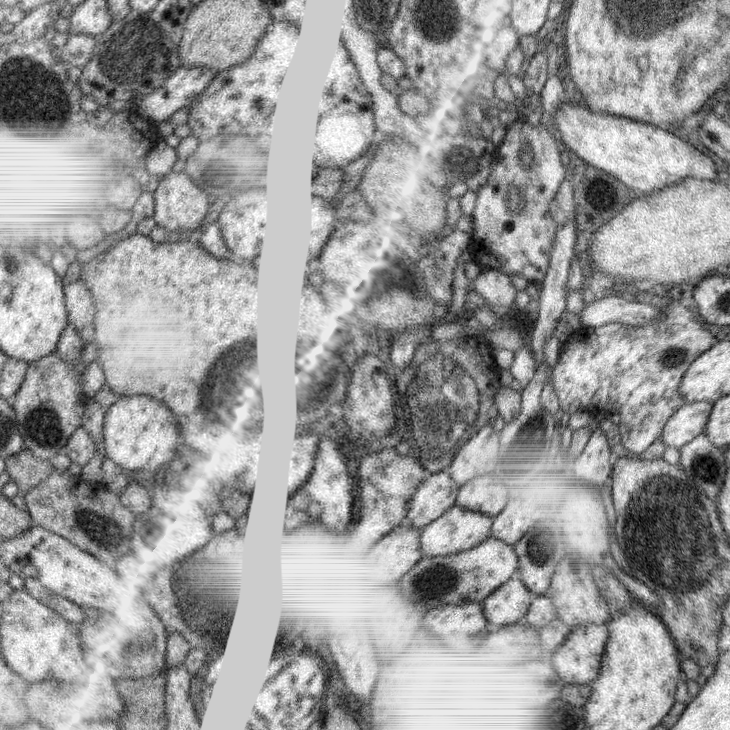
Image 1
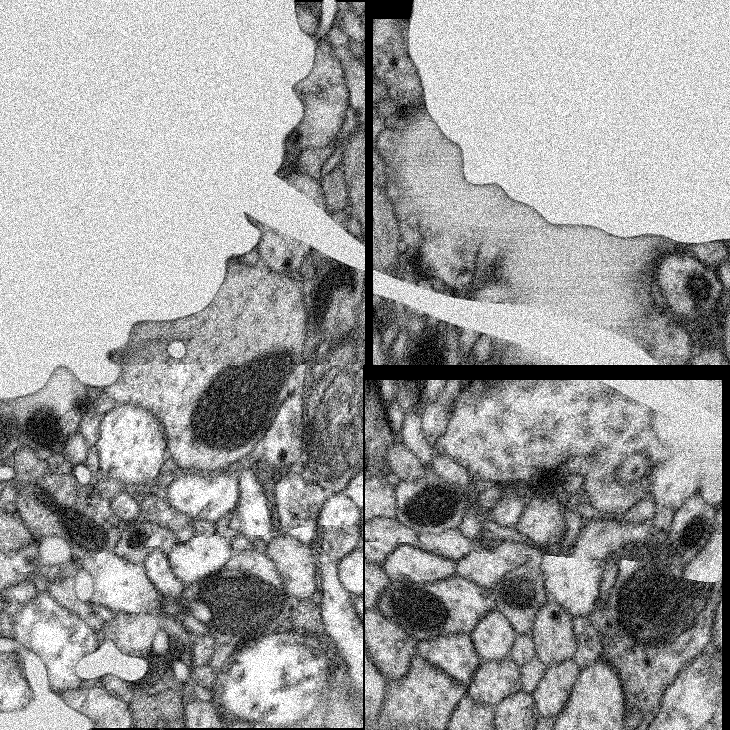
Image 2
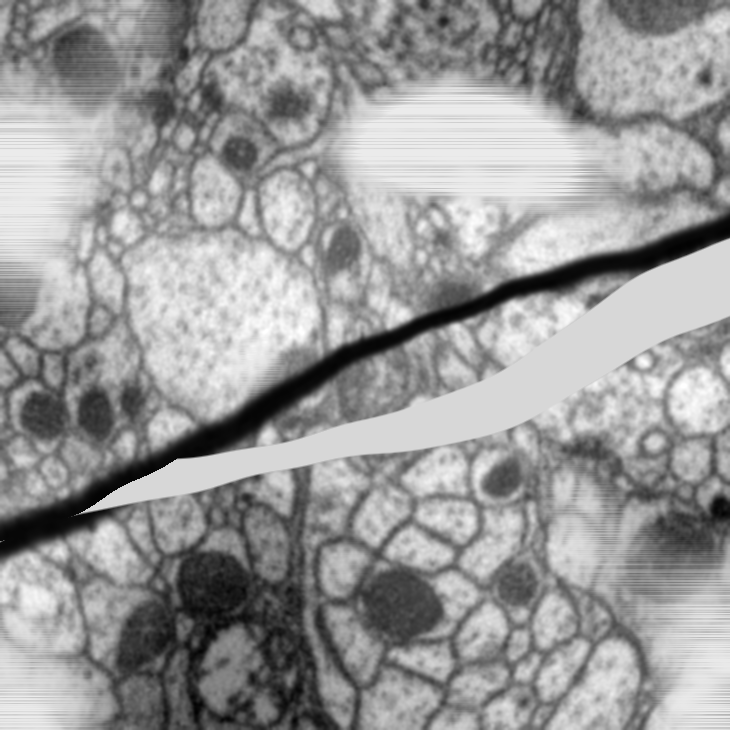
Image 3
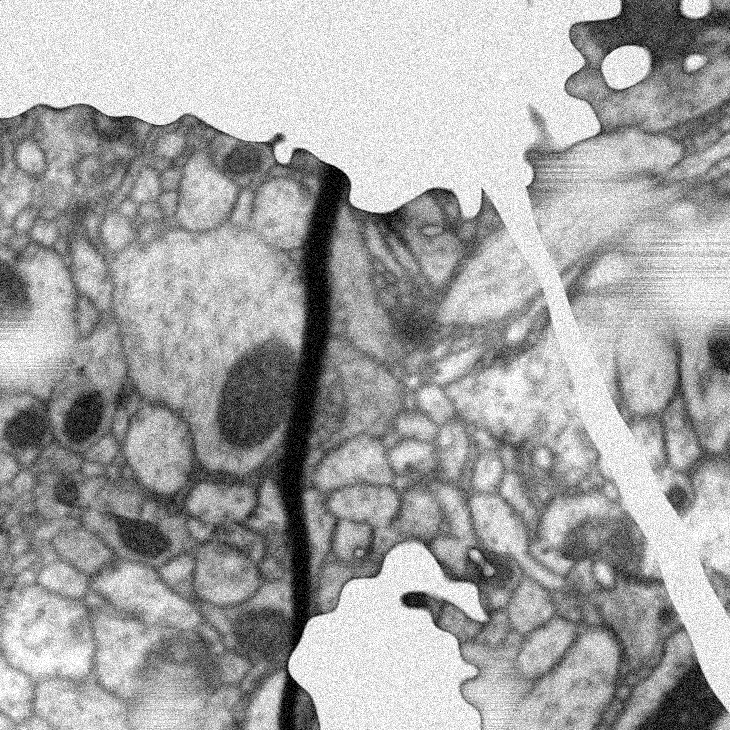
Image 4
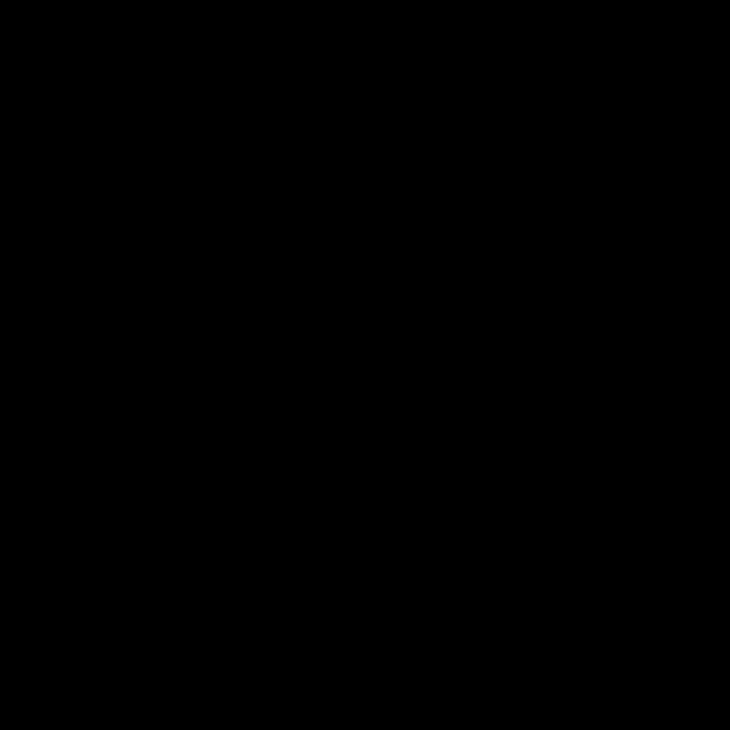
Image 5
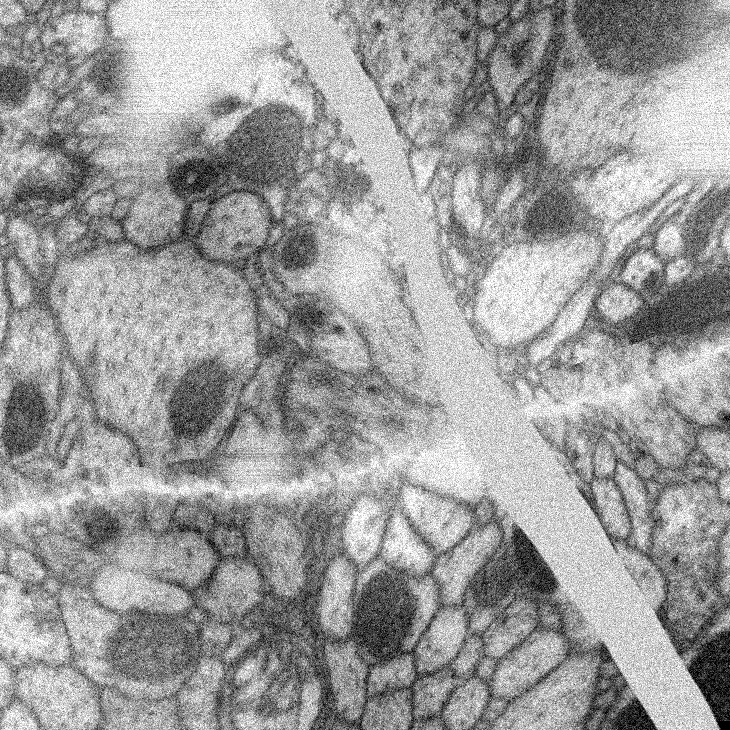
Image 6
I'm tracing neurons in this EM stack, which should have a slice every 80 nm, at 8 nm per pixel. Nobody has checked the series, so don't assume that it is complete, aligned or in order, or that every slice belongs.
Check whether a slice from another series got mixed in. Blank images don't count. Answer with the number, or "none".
none

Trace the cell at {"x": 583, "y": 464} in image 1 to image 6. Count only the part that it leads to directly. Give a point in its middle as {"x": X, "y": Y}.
{"x": 633, "y": 488}

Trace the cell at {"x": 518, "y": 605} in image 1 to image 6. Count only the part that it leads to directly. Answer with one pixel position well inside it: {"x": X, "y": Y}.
{"x": 445, "y": 637}

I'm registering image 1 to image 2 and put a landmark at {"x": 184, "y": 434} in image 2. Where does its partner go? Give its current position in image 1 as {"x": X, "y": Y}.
{"x": 198, "y": 421}

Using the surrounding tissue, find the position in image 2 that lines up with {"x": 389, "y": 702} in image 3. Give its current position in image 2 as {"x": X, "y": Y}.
{"x": 413, "y": 700}

